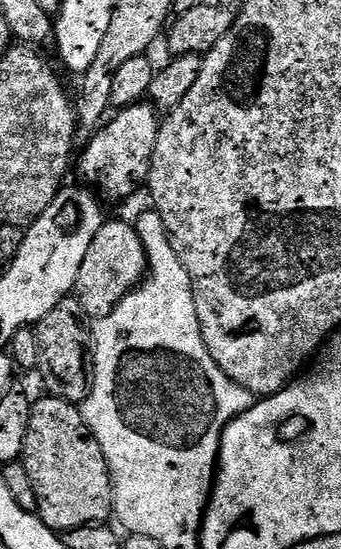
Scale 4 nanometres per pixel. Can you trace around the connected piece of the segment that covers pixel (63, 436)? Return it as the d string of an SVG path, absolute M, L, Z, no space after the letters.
M45 398L39 403L37 400L30 408L28 433L24 437L20 460L20 466L26 470L26 479L30 482L30 491L34 494L36 514L45 527L55 533L91 527L94 523L105 524L114 513L114 490L108 461L88 429L81 410L66 399Z

